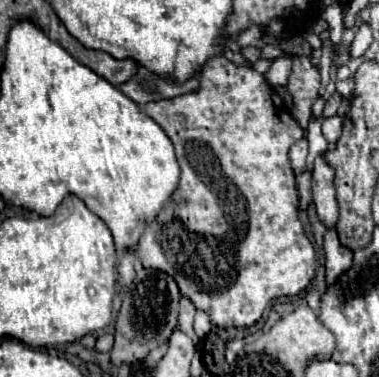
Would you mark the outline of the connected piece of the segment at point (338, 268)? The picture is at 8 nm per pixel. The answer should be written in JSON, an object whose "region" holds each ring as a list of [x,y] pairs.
{"region":[[[326,227],[324,251],[326,251],[326,283],[332,285],[338,279],[338,275],[342,275],[352,265],[352,251],[340,245],[334,227]]]}

